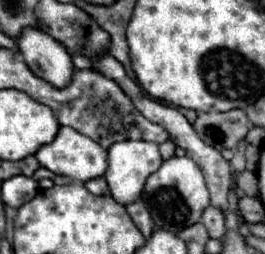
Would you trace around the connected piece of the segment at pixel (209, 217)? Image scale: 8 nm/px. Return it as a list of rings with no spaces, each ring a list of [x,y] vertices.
[[[209,206],[203,212],[201,222],[207,228],[207,232],[209,232],[211,238],[223,238],[223,234],[225,234],[225,218],[223,218],[223,212],[219,208]]]

